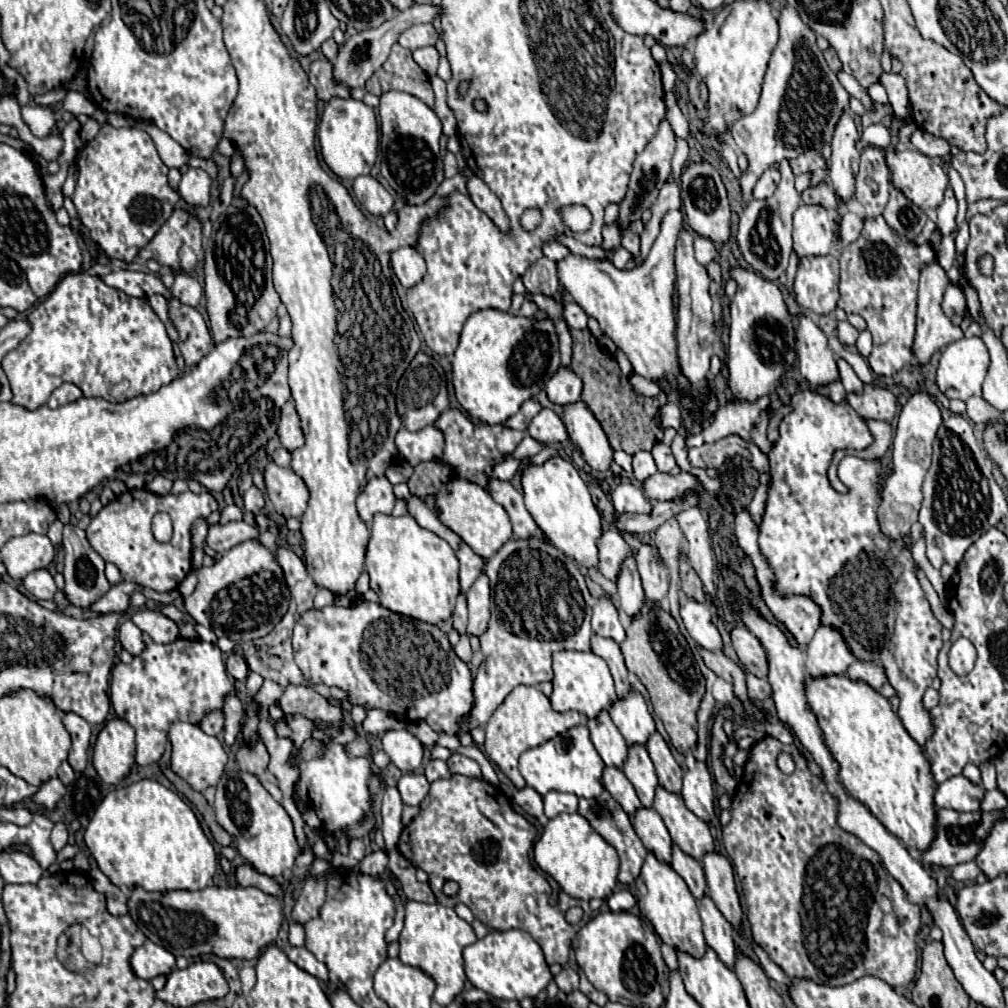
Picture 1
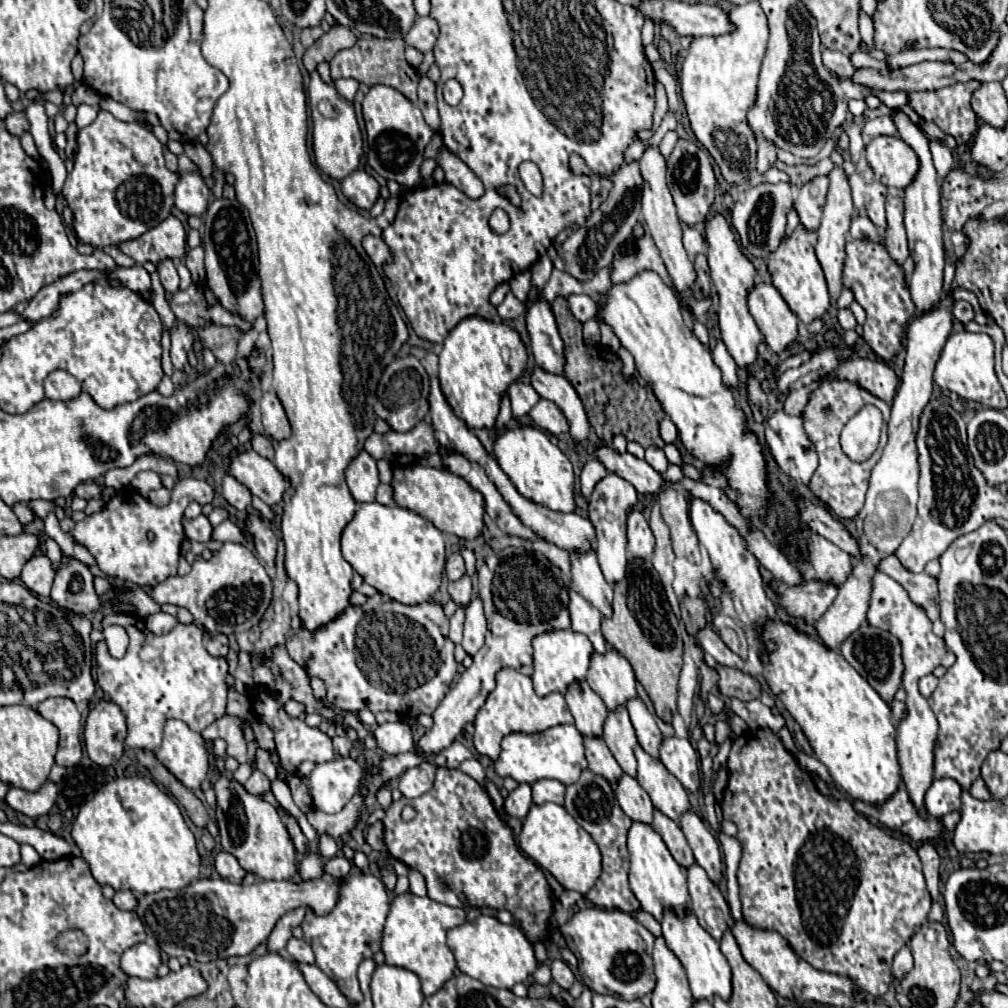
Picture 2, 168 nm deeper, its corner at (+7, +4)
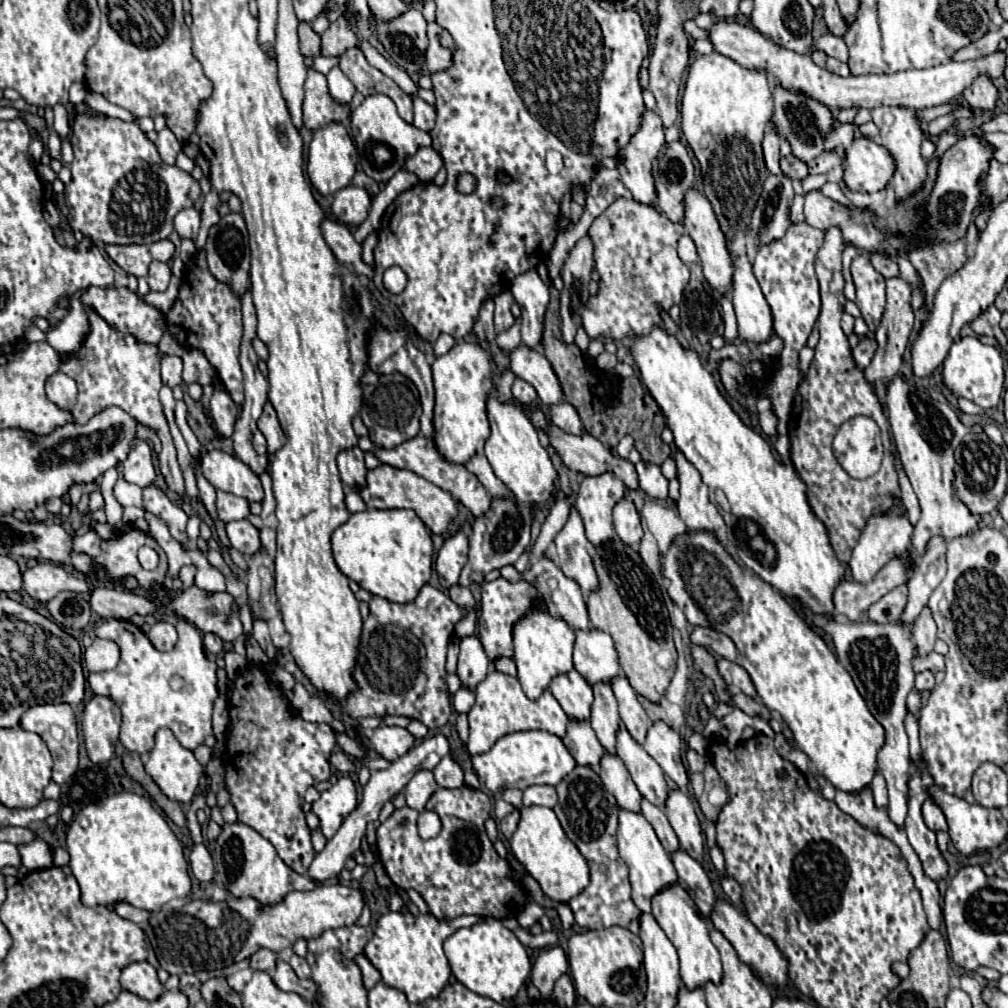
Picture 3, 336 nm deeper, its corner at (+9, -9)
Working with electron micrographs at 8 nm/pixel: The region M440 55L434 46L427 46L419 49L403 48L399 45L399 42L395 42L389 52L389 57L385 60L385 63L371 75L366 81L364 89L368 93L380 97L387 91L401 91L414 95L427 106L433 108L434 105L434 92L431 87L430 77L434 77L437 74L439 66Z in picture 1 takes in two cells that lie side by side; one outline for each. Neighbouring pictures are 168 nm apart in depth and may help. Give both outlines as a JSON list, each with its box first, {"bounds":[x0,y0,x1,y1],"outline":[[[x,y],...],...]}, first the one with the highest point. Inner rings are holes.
[{"bounds":[364,42,434,108],"outline":[[[395,42],[385,63],[366,81],[364,89],[380,97],[387,91],[401,91],[414,95],[433,108],[434,92],[430,76],[415,63],[412,51]]]},{"bounds":[412,46,440,77],"outline":[[[427,46],[412,51],[415,63],[427,73],[428,76],[434,77],[437,74],[440,55],[434,46]]]}]

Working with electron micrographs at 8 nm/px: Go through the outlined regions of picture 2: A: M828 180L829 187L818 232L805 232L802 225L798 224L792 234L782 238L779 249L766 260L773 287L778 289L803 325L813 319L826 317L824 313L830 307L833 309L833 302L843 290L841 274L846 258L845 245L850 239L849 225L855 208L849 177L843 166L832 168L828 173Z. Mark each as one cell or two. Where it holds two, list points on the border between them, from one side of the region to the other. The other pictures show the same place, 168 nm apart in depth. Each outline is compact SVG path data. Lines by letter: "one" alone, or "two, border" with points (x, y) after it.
A: two, border (817, 232), (816, 244), (814, 246), (815, 256), (823, 272), (827, 291), (832, 302)

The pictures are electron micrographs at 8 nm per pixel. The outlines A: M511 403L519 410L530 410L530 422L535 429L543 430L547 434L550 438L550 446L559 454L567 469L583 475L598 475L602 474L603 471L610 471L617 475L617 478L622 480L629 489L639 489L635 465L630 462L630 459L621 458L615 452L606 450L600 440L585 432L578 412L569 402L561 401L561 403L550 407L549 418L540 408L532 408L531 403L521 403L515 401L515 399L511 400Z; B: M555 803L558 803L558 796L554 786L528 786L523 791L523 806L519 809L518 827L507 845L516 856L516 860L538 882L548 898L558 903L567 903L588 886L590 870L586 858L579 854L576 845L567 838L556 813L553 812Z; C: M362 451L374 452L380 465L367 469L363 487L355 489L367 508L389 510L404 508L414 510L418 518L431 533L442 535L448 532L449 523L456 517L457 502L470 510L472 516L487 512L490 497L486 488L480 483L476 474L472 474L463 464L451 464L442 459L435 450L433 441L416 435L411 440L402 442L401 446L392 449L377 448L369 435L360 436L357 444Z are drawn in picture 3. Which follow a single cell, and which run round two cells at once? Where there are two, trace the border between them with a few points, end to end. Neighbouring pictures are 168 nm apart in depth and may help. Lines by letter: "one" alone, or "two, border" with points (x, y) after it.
A: two, border (549, 418), (555, 425), (569, 433), (577, 434), (583, 432)
B: two, border (523, 805), (545, 805), (552, 809)
C: two, border (380, 463), (388, 463), (395, 467), (409, 469), (435, 483), (457, 501)

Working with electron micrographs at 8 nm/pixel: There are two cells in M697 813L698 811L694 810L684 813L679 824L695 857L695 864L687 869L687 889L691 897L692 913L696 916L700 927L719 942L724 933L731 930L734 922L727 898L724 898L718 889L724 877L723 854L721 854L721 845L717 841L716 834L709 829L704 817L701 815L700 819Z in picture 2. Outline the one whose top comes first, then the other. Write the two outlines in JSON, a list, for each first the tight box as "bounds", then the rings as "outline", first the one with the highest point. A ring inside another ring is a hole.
[{"bounds":[679,810,724,885],"outline":[[[691,810],[680,818],[679,827],[686,836],[688,845],[692,848],[695,864],[708,874],[709,881],[720,885],[724,877],[723,854],[716,834],[709,829],[704,817],[696,815],[698,811]]]},{"bounds":[687,865,734,942],"outline":[[[700,865],[687,869],[687,889],[691,897],[692,913],[700,927],[710,934],[716,942],[721,941],[734,922],[727,898],[717,885],[709,881],[708,874]]]}]

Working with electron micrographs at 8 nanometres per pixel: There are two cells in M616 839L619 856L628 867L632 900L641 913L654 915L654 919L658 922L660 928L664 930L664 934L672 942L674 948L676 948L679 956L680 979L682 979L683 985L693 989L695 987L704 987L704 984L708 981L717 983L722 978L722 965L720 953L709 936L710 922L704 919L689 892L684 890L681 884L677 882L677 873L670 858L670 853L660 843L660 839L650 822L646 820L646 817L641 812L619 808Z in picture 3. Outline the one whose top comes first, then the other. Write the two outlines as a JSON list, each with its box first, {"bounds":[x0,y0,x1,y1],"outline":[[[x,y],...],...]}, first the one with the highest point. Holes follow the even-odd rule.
[{"bounds":[616,808,678,913],"outline":[[[619,808],[616,839],[619,856],[628,867],[632,900],[641,913],[651,913],[654,894],[678,880],[670,853],[664,849],[656,831],[641,812]]]},{"bounds":[651,882,722,989],"outline":[[[679,882],[670,883],[670,886],[665,886],[654,894],[651,899],[651,914],[676,948],[679,956],[680,979],[683,985],[693,989],[704,987],[708,981],[717,983],[722,978],[720,953],[709,936],[710,922],[704,919],[694,899]]]}]

